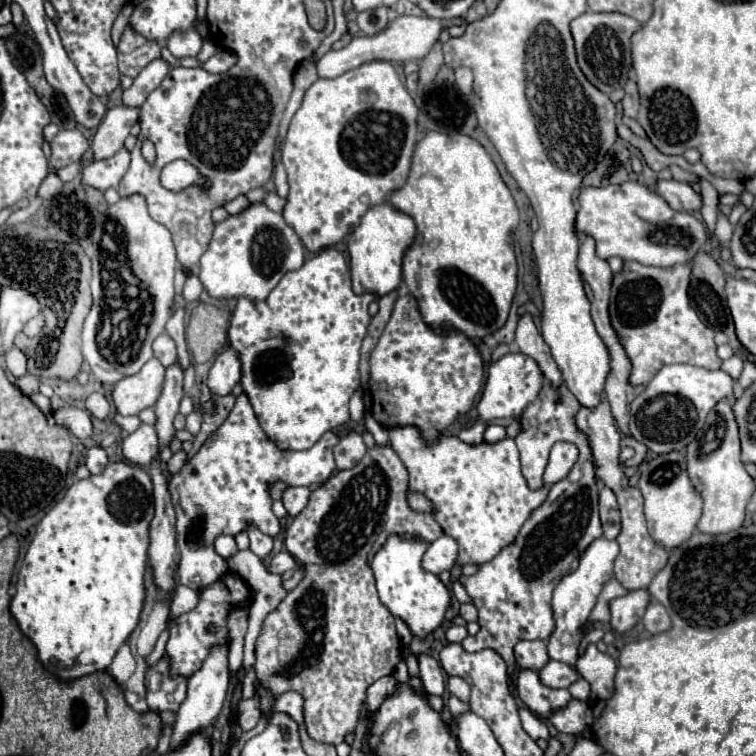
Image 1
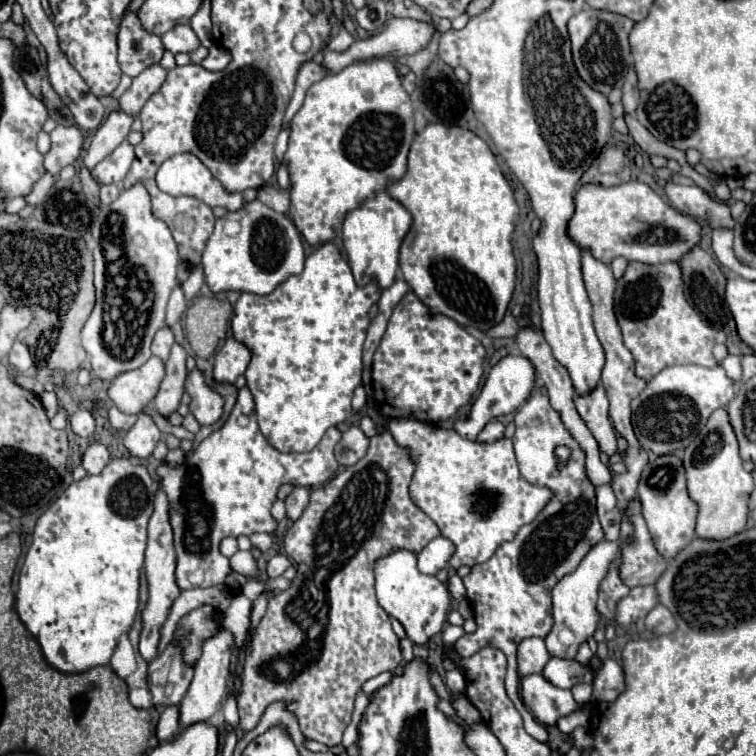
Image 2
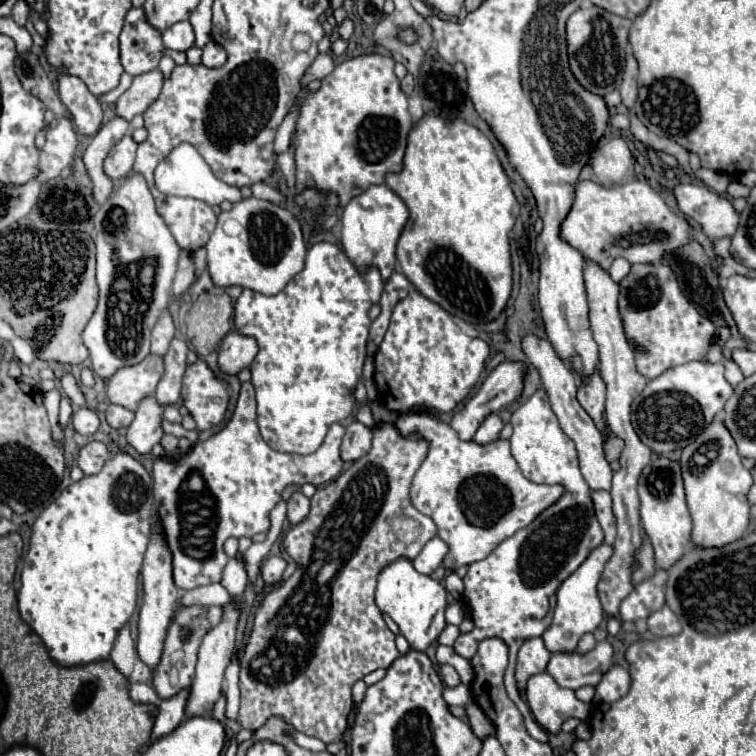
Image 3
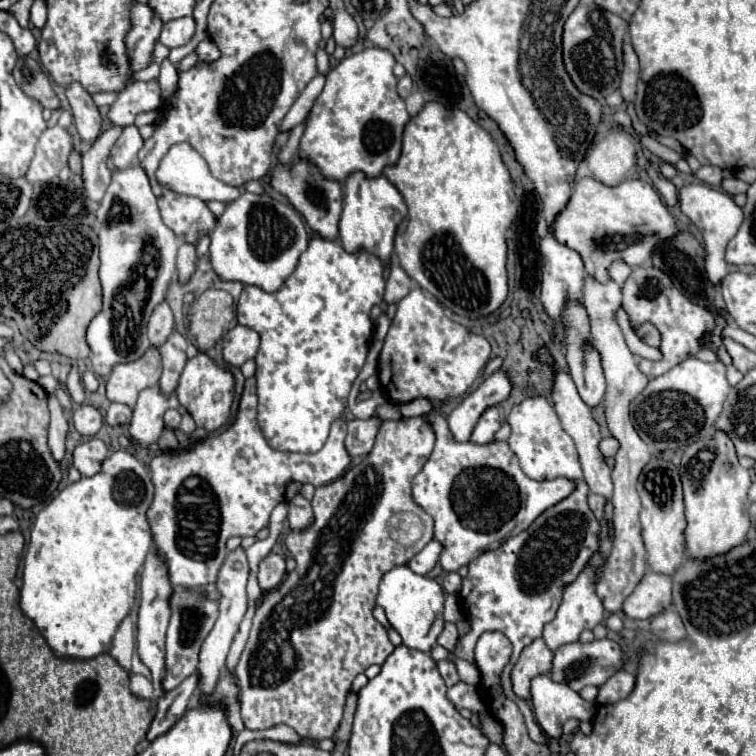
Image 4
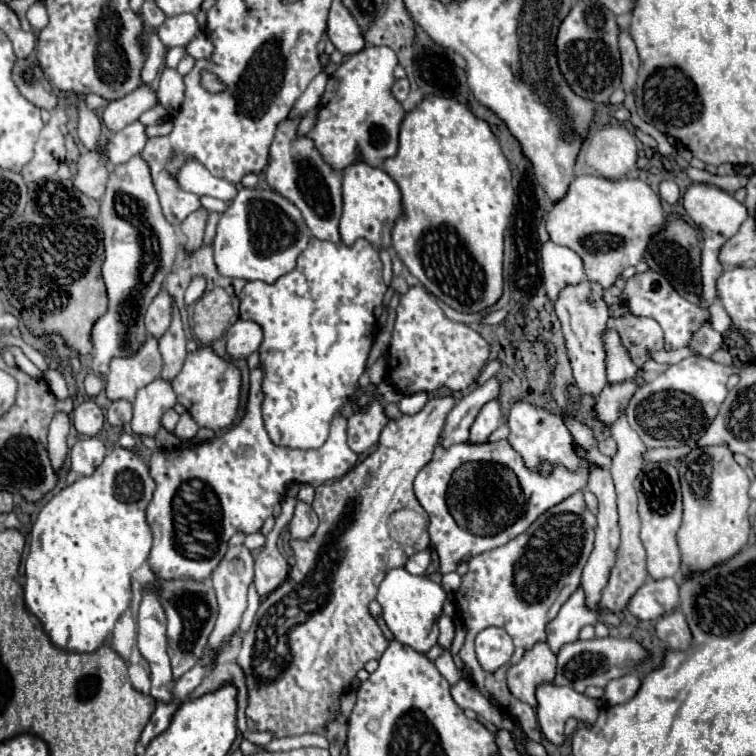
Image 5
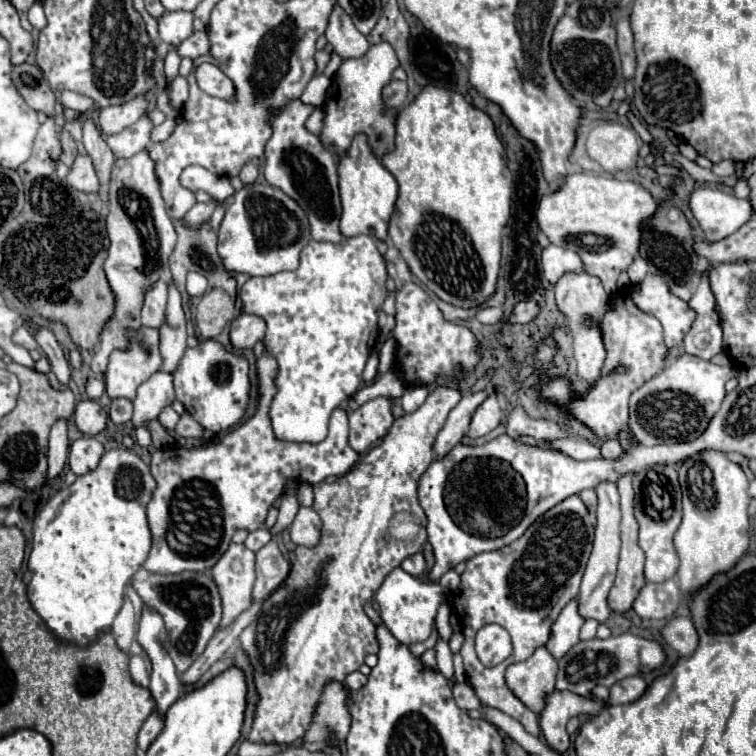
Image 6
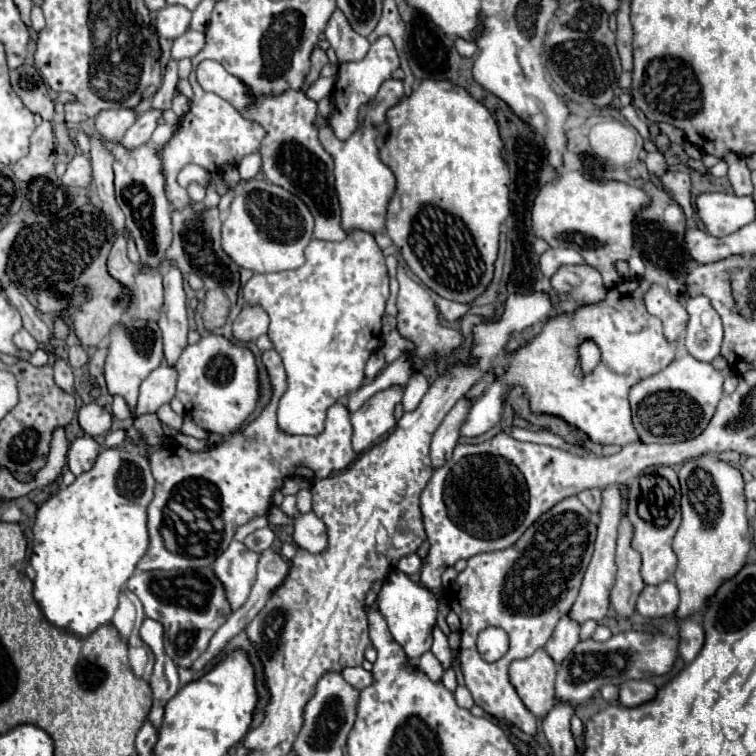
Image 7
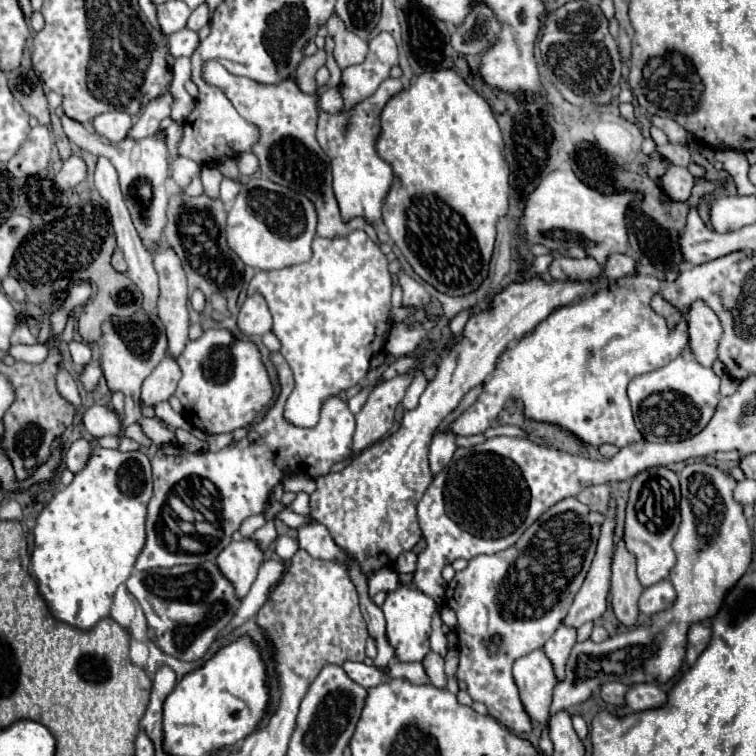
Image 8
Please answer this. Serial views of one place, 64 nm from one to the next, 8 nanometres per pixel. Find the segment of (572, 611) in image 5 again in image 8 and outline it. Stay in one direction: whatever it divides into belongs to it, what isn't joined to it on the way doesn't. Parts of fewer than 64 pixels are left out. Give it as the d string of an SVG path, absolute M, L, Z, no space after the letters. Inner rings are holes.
M562 622L558 626L558 630L554 632L554 636L544 646L544 652L550 658L558 680L564 678L564 666L566 666L566 660L568 660L574 644L576 644L576 628L570 628Z

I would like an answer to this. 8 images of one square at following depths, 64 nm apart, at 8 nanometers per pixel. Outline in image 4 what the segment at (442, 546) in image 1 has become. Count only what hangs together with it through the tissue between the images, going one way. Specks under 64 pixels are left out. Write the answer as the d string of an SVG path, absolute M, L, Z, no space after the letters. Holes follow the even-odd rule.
M430 540L430 542L422 548L422 552L418 552L418 554L408 562L408 566L410 566L416 574L428 574L428 572L436 566L436 562L438 562L438 558L440 558L440 552L442 552L442 544L440 544L438 540Z

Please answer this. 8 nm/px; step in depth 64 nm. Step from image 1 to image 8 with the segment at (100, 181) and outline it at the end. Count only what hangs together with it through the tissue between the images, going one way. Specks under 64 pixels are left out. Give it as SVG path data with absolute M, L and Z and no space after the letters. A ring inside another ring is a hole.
M166 94L166 96L160 98L160 100L156 100L156 98L150 100L150 102L146 104L142 116L138 118L138 122L130 128L128 138L132 138L132 140L142 140L142 138L152 136L152 134L158 130L162 118L168 118L168 116L170 116L170 108L172 108L172 96L170 96L170 94Z

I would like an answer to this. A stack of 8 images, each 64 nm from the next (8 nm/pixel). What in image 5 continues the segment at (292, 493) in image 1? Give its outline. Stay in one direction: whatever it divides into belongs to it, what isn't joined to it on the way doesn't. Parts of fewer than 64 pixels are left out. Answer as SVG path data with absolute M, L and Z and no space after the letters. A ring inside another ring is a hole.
M298 502L288 528L292 530L292 538L306 540L308 536L312 536L312 532L316 532L316 528L318 528L318 516L312 510L312 506L306 502Z

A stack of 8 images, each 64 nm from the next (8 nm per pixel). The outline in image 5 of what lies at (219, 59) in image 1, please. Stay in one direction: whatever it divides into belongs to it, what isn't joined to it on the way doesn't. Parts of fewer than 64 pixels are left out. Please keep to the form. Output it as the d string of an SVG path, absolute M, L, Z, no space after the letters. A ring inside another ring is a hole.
M200 34L198 38L194 38L188 46L186 46L186 50L188 50L188 54L192 56L192 58L210 58L212 56L212 52L214 52L214 44L212 44L212 40L206 36L206 34Z

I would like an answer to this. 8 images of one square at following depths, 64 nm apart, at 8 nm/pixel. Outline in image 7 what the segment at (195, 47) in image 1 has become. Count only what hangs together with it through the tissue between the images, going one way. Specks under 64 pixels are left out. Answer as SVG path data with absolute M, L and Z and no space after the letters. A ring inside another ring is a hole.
M166 6L156 14L156 32L160 38L176 40L190 28L192 12L180 6Z

